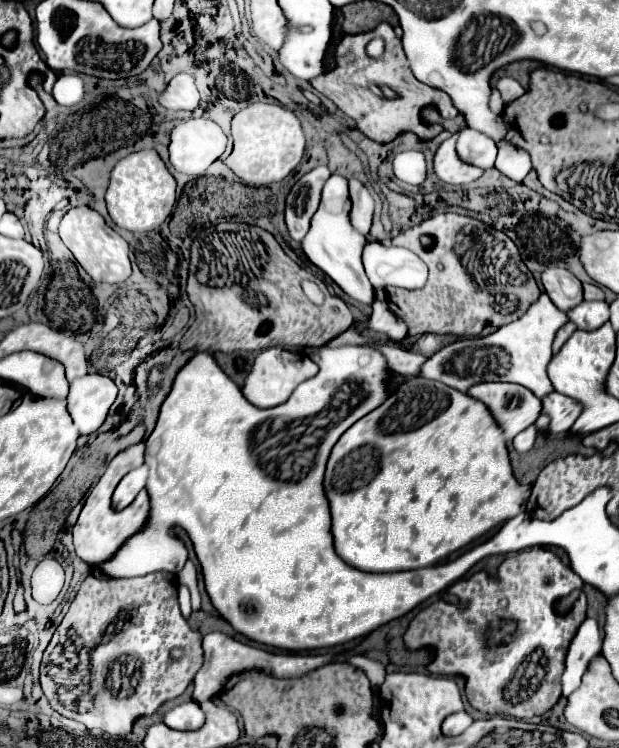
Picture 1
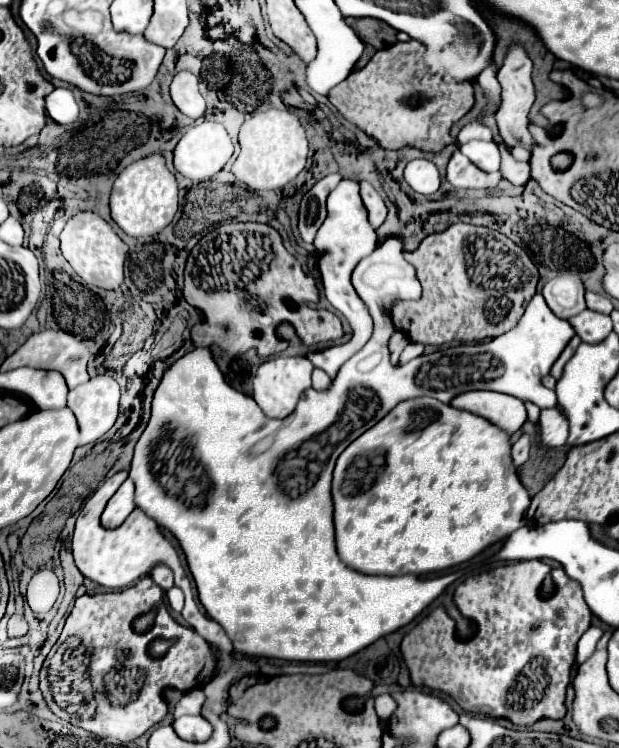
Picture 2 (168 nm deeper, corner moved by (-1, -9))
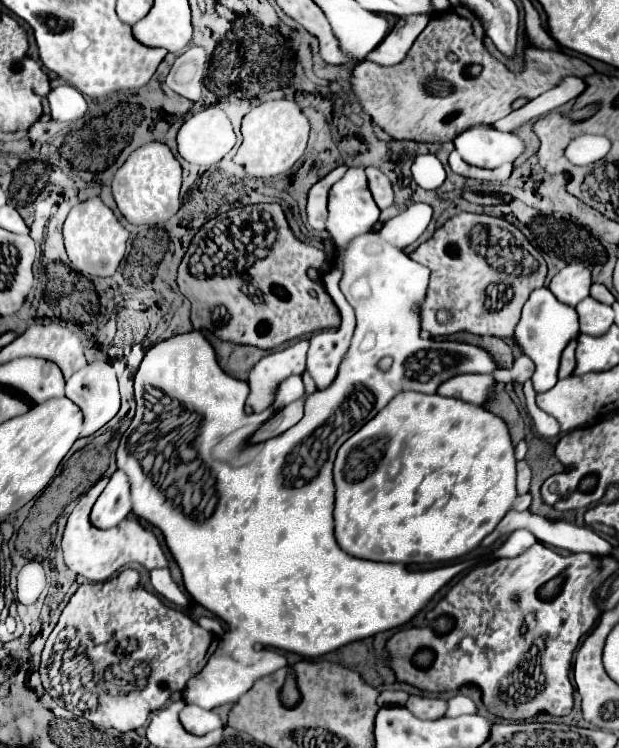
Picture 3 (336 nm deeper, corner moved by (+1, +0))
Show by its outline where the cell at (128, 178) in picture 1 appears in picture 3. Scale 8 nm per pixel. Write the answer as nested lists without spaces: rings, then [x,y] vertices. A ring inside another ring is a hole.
[[[150,142],[134,150],[122,168],[116,172],[112,182],[112,194],[118,210],[130,224],[154,226],[172,218],[180,208],[180,182],[182,168],[172,156],[170,148],[162,142]]]

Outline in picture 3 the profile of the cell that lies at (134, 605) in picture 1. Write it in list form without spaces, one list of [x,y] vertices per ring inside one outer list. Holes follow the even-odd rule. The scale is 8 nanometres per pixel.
[[[124,570],[116,578],[102,584],[82,584],[64,608],[58,620],[58,628],[60,626],[76,628],[80,644],[86,648],[86,654],[94,666],[98,708],[90,714],[90,722],[98,728],[116,728],[120,732],[130,732],[144,726],[150,714],[160,710],[172,692],[182,692],[186,682],[206,664],[206,654],[214,640],[212,632],[200,628],[184,612],[168,608],[156,594],[146,592],[136,570]]]

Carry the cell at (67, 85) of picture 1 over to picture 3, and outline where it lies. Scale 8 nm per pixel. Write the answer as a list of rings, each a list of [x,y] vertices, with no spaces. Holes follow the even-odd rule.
[[[60,84],[52,88],[48,94],[48,102],[50,102],[54,120],[74,122],[74,120],[80,120],[86,112],[84,96],[70,84]]]

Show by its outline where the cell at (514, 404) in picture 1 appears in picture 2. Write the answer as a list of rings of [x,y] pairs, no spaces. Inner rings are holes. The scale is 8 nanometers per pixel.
[[[466,391],[456,395],[450,405],[488,419],[490,423],[502,427],[508,435],[518,431],[526,421],[524,403],[518,397],[496,391]]]

